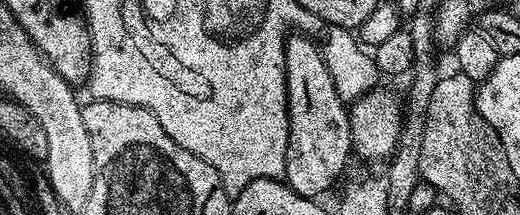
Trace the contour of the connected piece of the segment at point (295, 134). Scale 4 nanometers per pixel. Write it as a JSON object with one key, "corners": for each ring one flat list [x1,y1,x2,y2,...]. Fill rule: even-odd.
{"corners":[[290,35,286,39,284,63,286,64,286,110,290,120,290,134,286,144,286,175,285,184,290,186,302,197,311,199,321,198,321,193,326,193,334,184,339,184,338,176,346,169,346,160,352,157,350,143,350,114,348,105,343,98,338,96,336,83,322,58,322,50,314,45,309,36]]}

